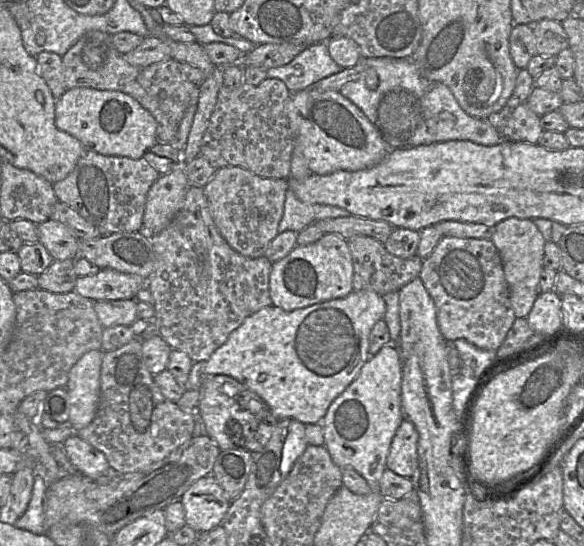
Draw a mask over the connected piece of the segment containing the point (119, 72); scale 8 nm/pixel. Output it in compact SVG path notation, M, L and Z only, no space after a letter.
M89 31L62 56L66 89L88 87L97 90L123 92L134 98L156 120L156 138L158 143L173 145L177 131L171 126L161 111L158 102L153 99L139 84L140 68L129 64L123 55L112 44L111 34L101 31Z

